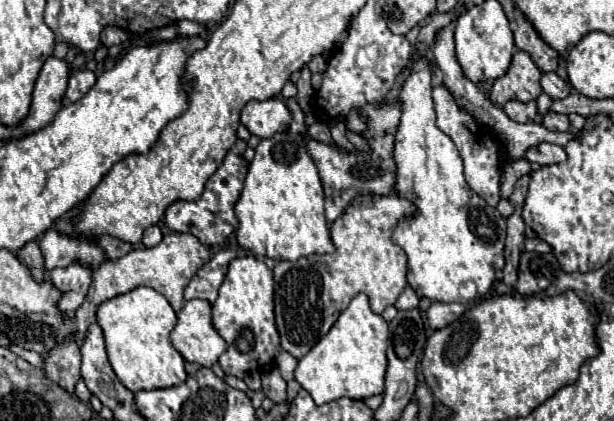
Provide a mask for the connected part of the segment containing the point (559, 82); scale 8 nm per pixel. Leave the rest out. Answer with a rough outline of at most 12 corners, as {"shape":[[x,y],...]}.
{"shape":[[555,72],[541,76],[543,92],[553,100],[571,94],[569,84]]}

